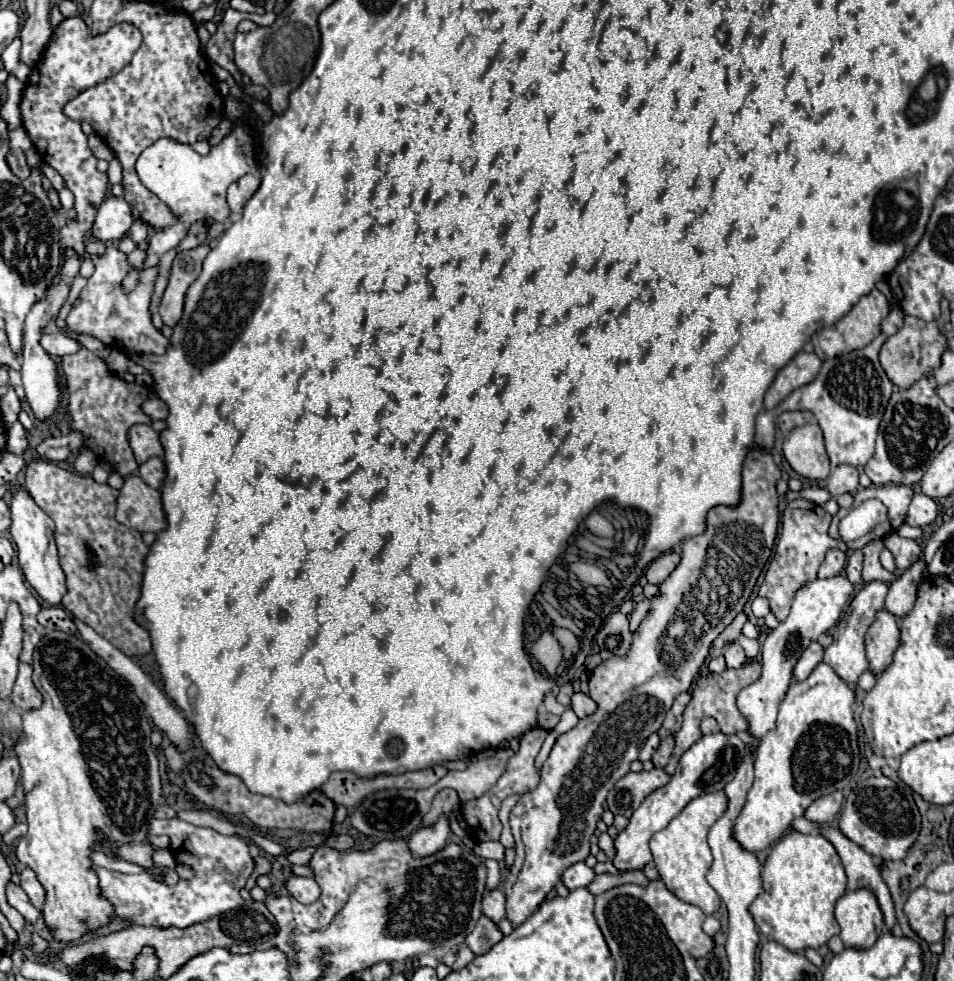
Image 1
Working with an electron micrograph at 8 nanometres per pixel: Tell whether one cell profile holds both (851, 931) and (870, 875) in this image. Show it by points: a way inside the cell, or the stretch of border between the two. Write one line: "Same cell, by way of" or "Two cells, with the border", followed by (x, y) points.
Two cells, with the border (847, 889), (857, 890), (858, 888), (866, 887), (874, 892), (884, 915), (886, 930)

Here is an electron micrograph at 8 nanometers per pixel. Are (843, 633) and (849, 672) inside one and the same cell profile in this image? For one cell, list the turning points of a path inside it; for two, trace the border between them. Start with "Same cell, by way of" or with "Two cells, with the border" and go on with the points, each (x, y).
Same cell, by way of (845, 653)

